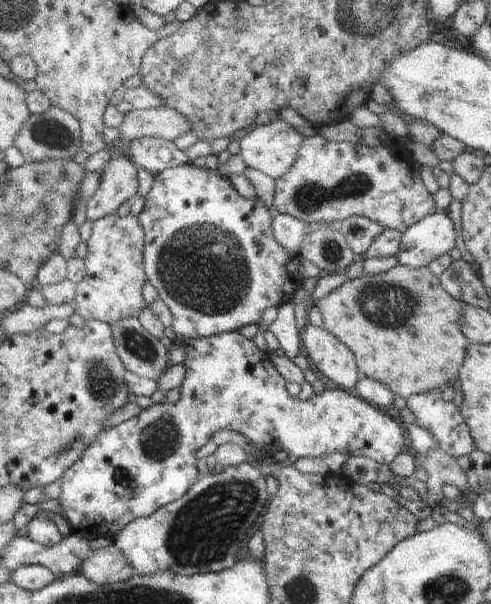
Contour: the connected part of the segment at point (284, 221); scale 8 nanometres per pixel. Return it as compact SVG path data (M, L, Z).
M279 214L272 223L276 240L291 251L299 255L301 243L312 231L309 224L289 214Z

